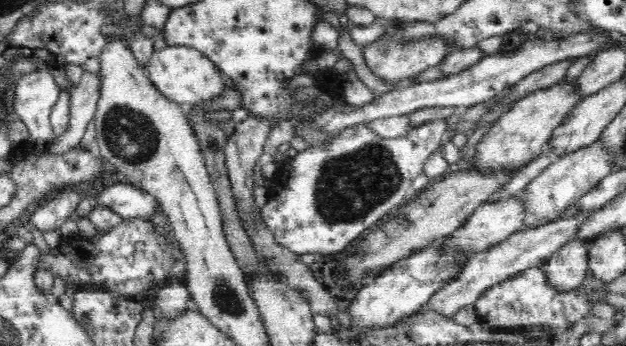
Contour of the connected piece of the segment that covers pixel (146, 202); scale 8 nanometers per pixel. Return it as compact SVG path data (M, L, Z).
M114 184L110 188L104 188L94 200L96 206L108 207L124 219L149 219L159 204L155 197L130 184Z

